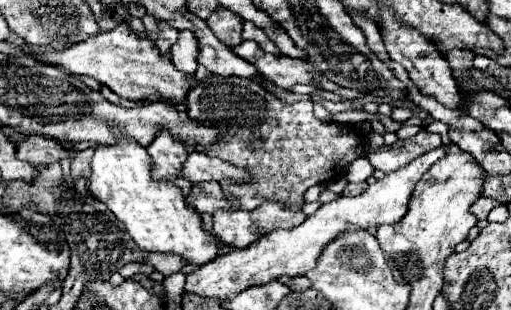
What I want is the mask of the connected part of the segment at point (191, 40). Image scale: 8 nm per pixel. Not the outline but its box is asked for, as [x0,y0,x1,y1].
[171,30,199,74]

